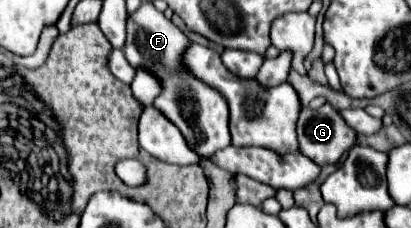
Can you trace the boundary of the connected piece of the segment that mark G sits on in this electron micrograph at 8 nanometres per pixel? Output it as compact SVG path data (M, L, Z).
M324 103L320 109L304 107L300 111L296 131L298 131L300 153L310 157L318 165L334 165L334 163L338 163L340 157L346 151L350 151L354 147L354 143L356 143L356 131L344 121L340 111L336 107L332 107L330 103Z

